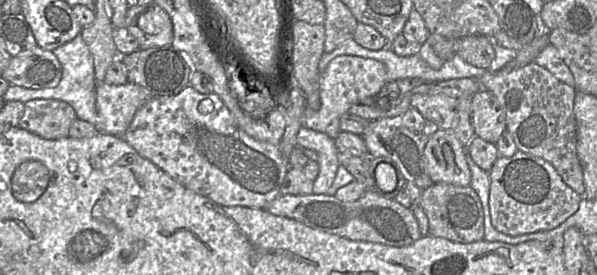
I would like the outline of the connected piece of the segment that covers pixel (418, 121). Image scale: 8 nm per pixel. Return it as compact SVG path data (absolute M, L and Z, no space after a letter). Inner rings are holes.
M410 108L396 117L370 121L361 137L366 144L370 157L392 159L406 181L412 182L424 190L434 184L426 171L424 148L429 138L437 130L439 128L434 122L425 119L418 110Z

